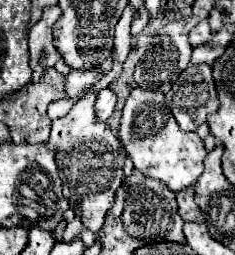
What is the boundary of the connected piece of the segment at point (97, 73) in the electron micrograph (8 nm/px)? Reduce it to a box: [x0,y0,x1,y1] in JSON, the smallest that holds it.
[65,55,113,99]

